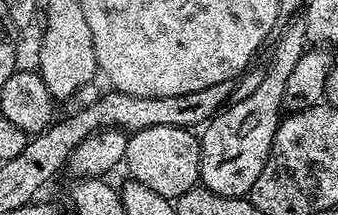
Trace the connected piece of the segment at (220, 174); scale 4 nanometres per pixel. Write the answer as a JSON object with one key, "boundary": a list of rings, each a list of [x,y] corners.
{"boundary":[[[293,17],[275,39],[258,87],[245,99],[229,103],[205,125],[200,136],[200,177],[208,190],[231,198],[245,197],[251,193],[272,150],[273,136],[276,135],[283,111],[286,82],[294,72],[294,65],[307,50],[308,43],[304,18]]]}

